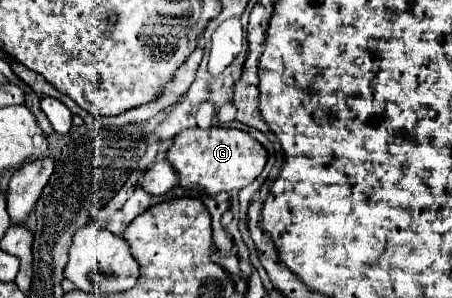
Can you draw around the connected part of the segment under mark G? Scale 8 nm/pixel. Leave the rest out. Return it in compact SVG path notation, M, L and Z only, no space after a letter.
M189 128L179 132L173 138L173 146L167 150L167 160L173 164L173 170L179 176L179 184L183 188L201 188L205 194L219 194L219 192L233 192L241 190L247 184L251 184L263 170L267 162L267 150L253 140L247 132L231 130L231 128Z

